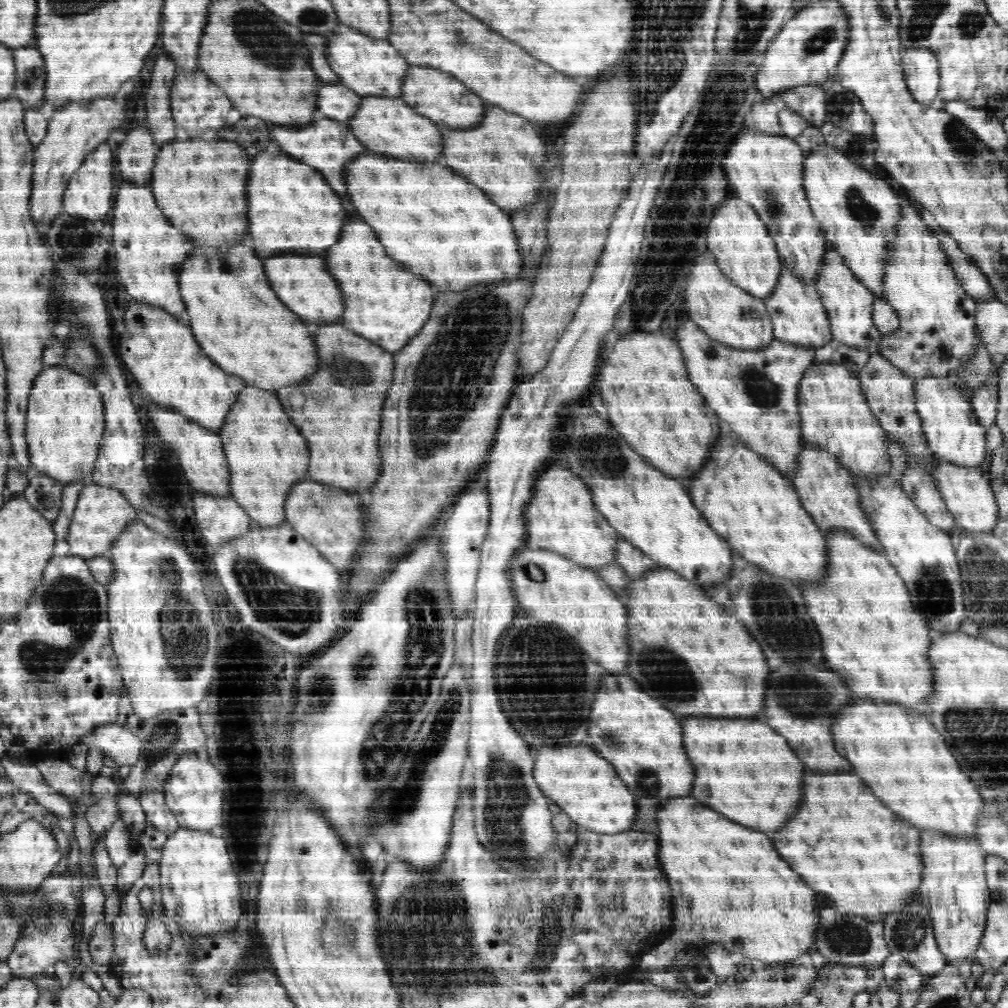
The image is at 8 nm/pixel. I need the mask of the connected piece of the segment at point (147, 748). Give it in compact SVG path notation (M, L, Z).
M124 690L120 698L117 723L126 727L142 742L139 760L131 767L129 776L122 778L120 785L135 797L144 789L164 788L172 766L182 754L192 754L200 750L207 742L207 736L200 727L200 712L196 708L186 710L165 710L152 718L142 719L136 716L128 691Z

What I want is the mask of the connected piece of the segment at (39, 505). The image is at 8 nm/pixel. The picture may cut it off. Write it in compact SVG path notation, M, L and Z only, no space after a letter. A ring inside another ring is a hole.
M33 474L22 496L26 497L44 518L53 522L60 512L63 487L62 483L48 475Z

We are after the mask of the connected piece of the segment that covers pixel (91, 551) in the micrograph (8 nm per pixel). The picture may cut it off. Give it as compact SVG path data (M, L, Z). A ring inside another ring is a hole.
M87 481L78 498L71 525L68 527L66 544L69 550L67 554L82 556L88 560L106 555L106 552L114 547L115 540L138 519L136 511L137 509L128 502L119 489L106 488L104 485Z

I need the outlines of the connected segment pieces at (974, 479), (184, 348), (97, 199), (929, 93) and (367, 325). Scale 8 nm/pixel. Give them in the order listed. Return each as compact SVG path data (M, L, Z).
M939 461L934 468L935 484L943 496L949 511L955 516L956 522L969 533L994 532L999 520L999 509L996 506L991 479L986 478L978 467L961 467L948 461Z
M137 301L130 302L125 313L126 331L122 336L115 336L113 349L119 355L122 364L126 366L126 370L136 380L138 388L145 390L154 404L176 411L201 427L218 431L223 426L240 392L247 387L244 380L240 380L238 376L228 376L223 368L218 368L216 363L203 353L193 335L193 330L184 318L170 315L160 307Z
M105 142L99 144L94 151L88 154L80 168L72 175L63 196L61 212L92 221L96 221L98 218L104 219L106 214L113 210L112 192L114 192L114 184L112 184L112 174L114 174L114 156L112 156L110 146Z
M902 48L901 65L912 96L920 104L937 105L940 65L930 48Z
M350 220L340 236L340 244L328 248L324 256L328 273L340 280L343 290L344 316L340 324L358 336L380 345L388 352L398 352L430 318L434 294L430 284L408 272L406 266L384 254L376 234L364 220Z

